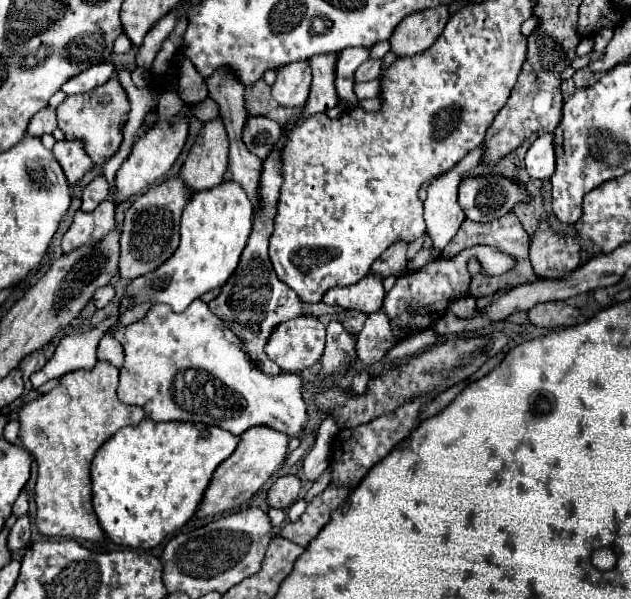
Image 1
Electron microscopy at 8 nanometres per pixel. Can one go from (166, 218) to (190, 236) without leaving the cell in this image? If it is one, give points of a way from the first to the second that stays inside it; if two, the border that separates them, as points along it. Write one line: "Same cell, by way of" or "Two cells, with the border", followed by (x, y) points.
Two cells, with the border (148, 273), (165, 264), (165, 261), (168, 261), (169, 257), (173, 256), (175, 249), (179, 246), (180, 220), (183, 209), (192, 196)

